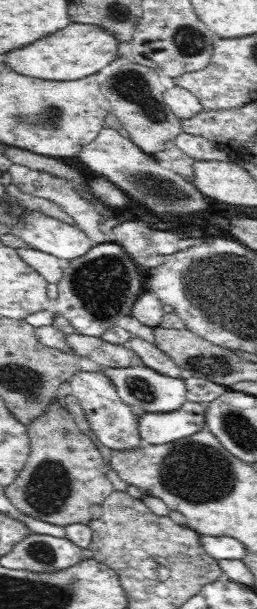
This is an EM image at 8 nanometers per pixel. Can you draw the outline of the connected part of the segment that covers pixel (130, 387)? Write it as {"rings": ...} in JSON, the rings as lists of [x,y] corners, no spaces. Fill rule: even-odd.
{"rings":[[[148,366],[129,368],[104,368],[105,373],[117,388],[119,399],[124,404],[136,408],[139,413],[173,412],[182,408],[187,402],[187,388],[185,379],[171,378]]]}

